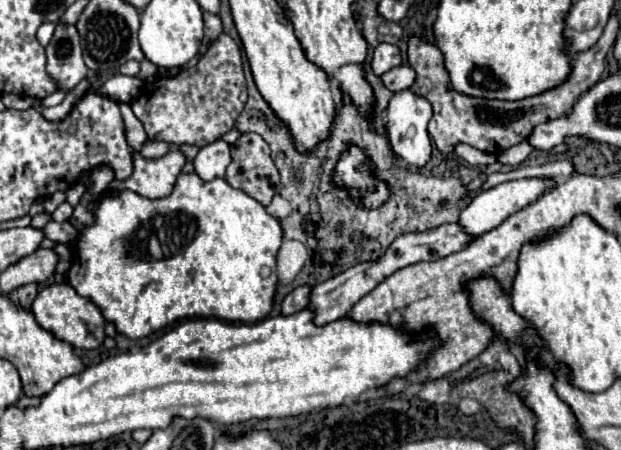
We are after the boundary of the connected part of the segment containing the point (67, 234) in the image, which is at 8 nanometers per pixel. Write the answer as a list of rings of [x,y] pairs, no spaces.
[[[50,220],[43,228],[43,232],[48,239],[61,244],[74,242],[79,236],[78,230],[68,221],[57,223]]]

